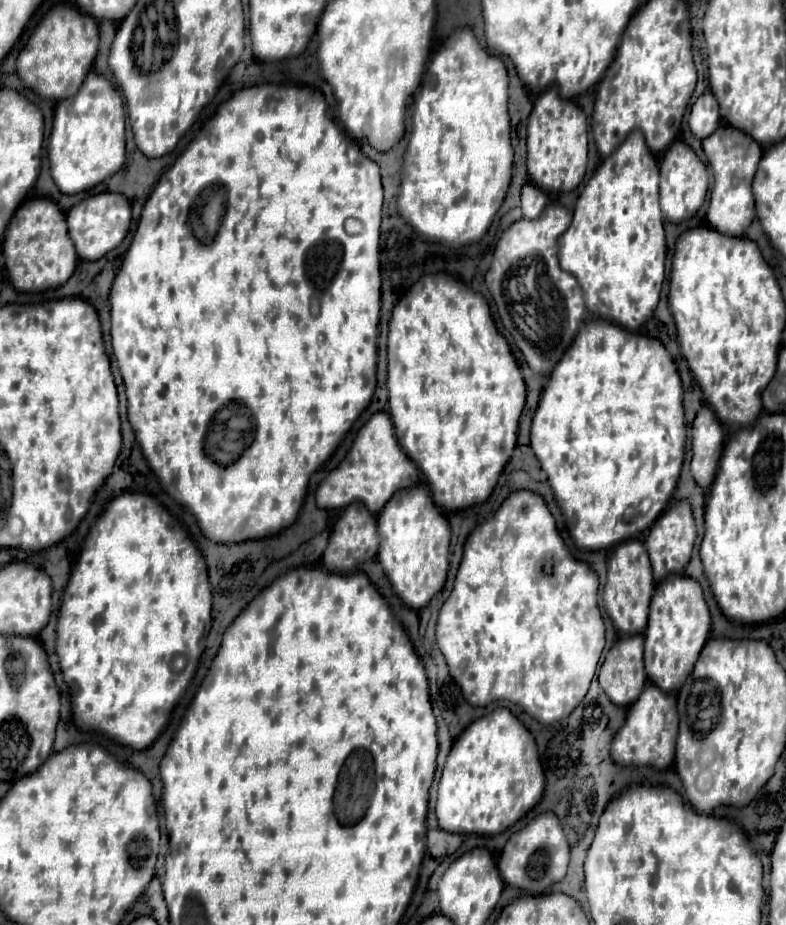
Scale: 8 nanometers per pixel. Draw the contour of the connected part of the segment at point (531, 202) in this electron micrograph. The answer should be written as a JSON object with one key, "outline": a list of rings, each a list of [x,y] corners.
{"outline":[[[524,184],[524,188],[522,188],[522,204],[520,204],[520,208],[524,212],[524,218],[528,218],[528,220],[538,218],[546,204],[548,204],[548,196],[538,186]]]}

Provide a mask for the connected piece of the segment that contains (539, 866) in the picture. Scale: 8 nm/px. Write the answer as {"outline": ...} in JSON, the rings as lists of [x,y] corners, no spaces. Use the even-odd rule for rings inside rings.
{"outline":[[[542,812],[534,816],[522,830],[510,836],[498,858],[498,870],[504,882],[524,888],[528,894],[544,894],[544,890],[550,884],[566,876],[568,860],[570,860],[568,840],[560,826],[560,820],[556,818],[554,812]]]}

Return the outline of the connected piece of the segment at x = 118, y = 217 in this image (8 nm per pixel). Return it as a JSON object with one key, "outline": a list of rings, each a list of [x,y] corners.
{"outline":[[[100,192],[78,202],[74,208],[68,210],[68,216],[66,216],[68,232],[76,246],[78,256],[82,260],[98,260],[106,252],[114,250],[124,240],[130,228],[130,218],[132,218],[130,200],[118,192]]]}

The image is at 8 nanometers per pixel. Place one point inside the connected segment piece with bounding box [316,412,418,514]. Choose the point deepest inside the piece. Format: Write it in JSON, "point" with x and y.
{"point":[374,468]}

